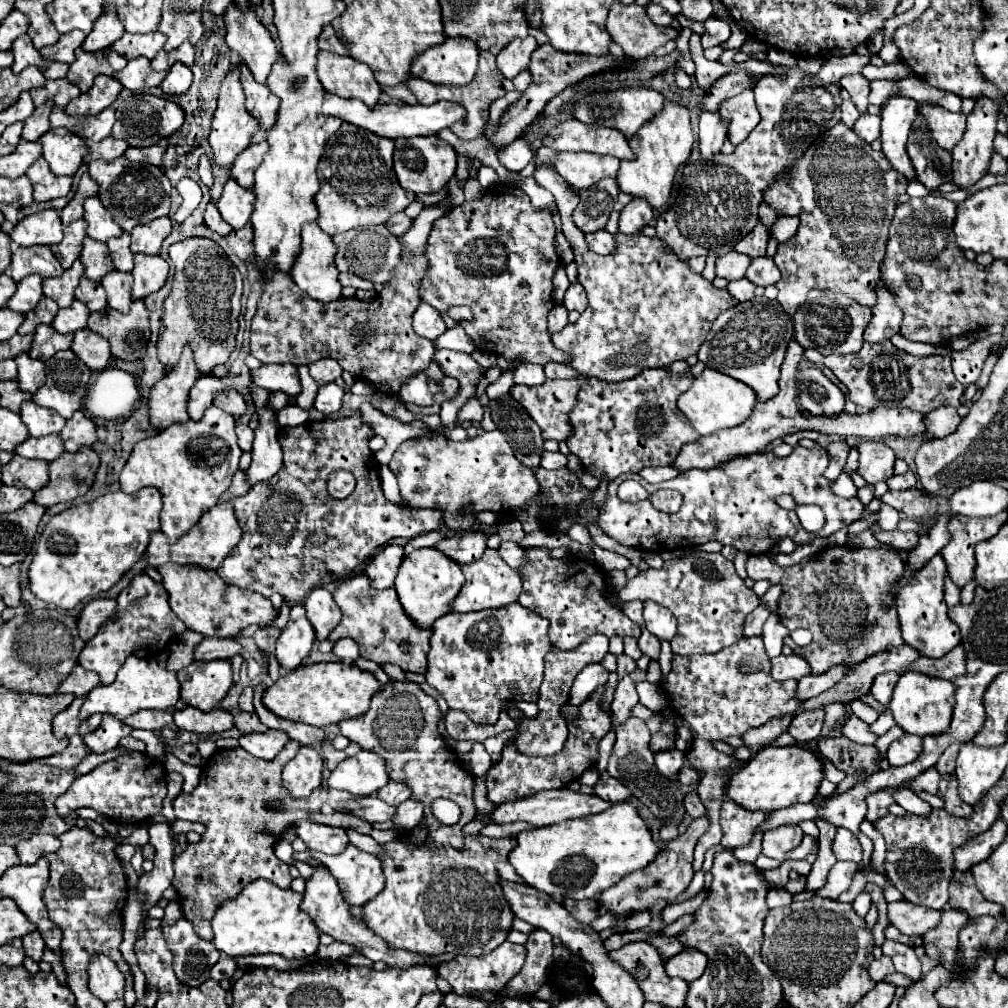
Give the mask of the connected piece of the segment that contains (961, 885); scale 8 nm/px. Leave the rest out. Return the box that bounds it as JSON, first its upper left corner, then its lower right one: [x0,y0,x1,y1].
[948,872,1002,918]

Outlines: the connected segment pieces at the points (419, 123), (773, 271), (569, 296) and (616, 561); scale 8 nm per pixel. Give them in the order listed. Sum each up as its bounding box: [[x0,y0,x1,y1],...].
[[322,92,464,138],[746,256,780,286],[564,282,586,312],[591,544,630,571]]

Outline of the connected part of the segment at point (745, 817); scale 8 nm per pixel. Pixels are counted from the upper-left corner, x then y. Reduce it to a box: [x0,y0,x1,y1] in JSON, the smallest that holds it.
[720,800,766,848]

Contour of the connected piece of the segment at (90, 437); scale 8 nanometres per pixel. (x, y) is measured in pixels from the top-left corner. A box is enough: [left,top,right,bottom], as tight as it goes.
[60,410,96,452]

